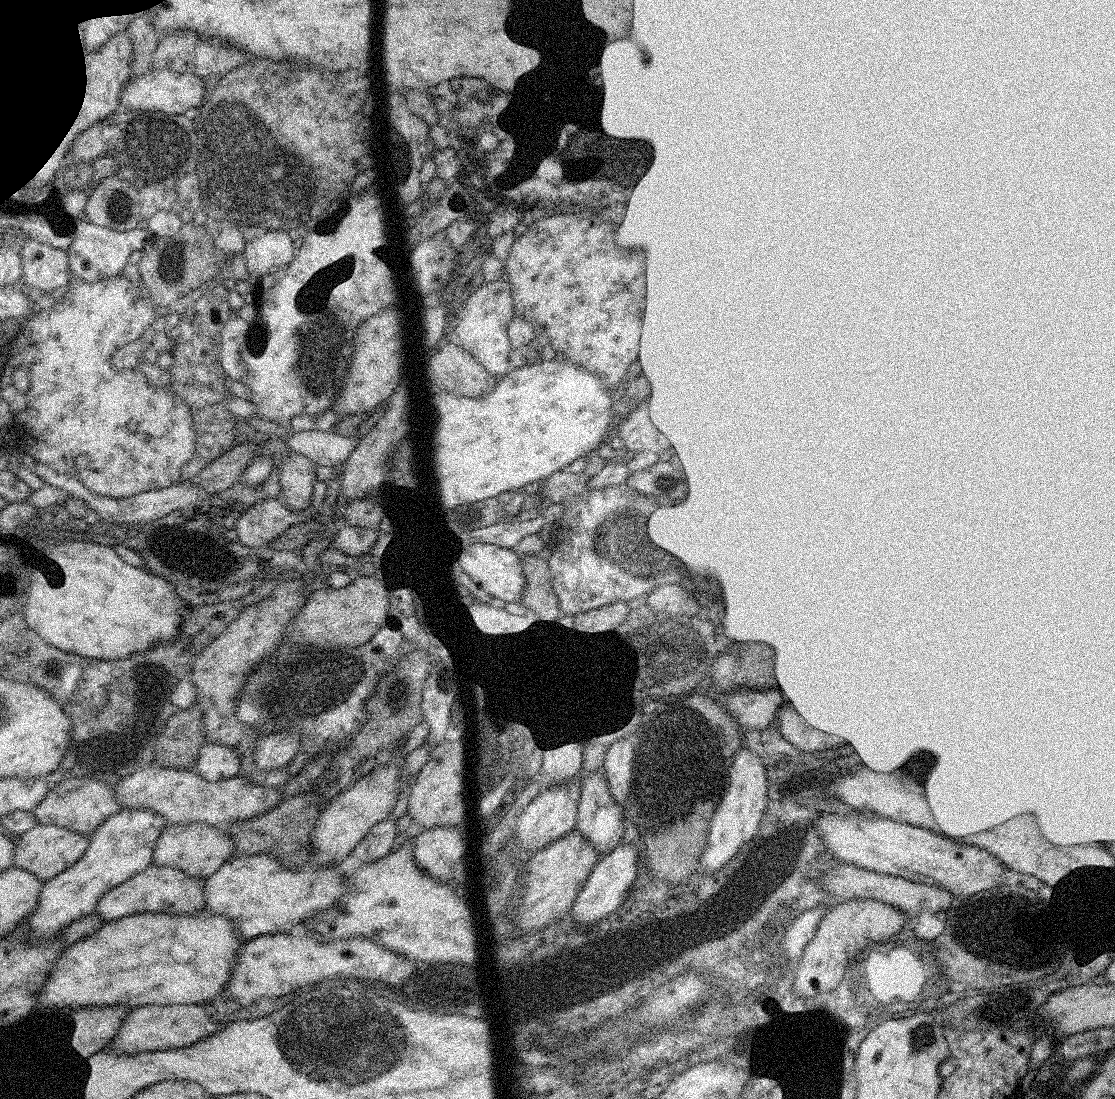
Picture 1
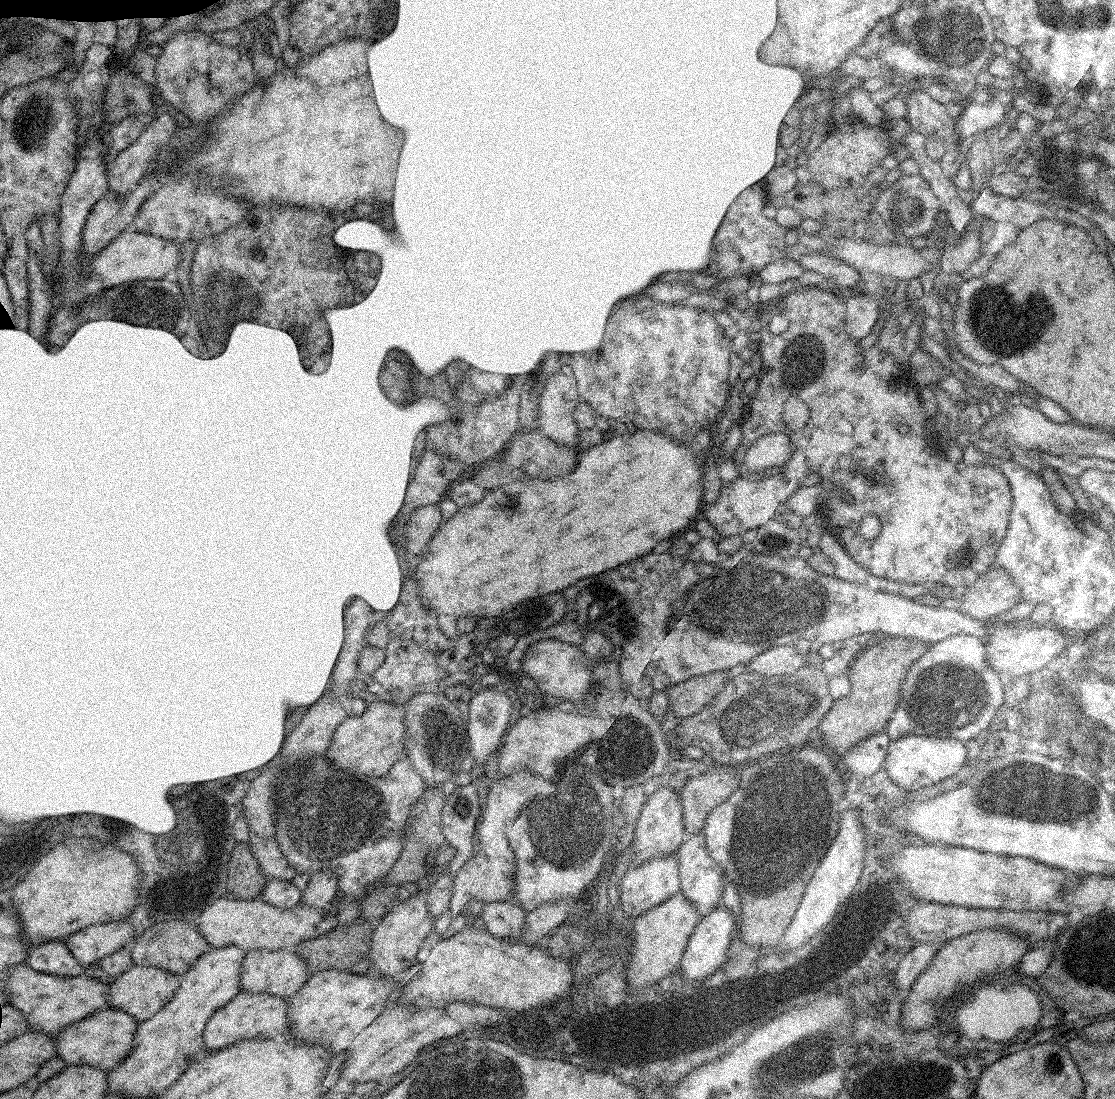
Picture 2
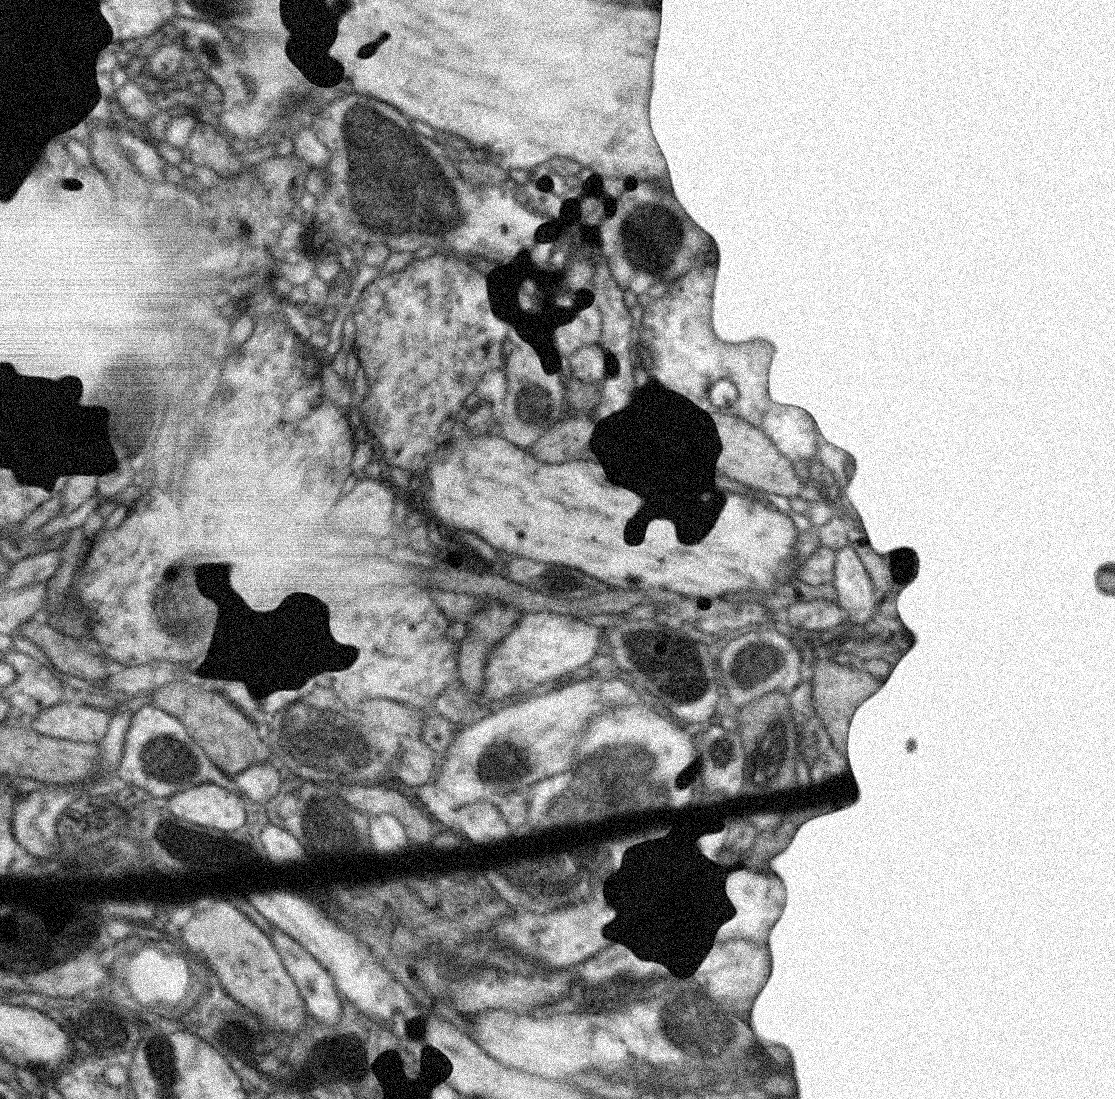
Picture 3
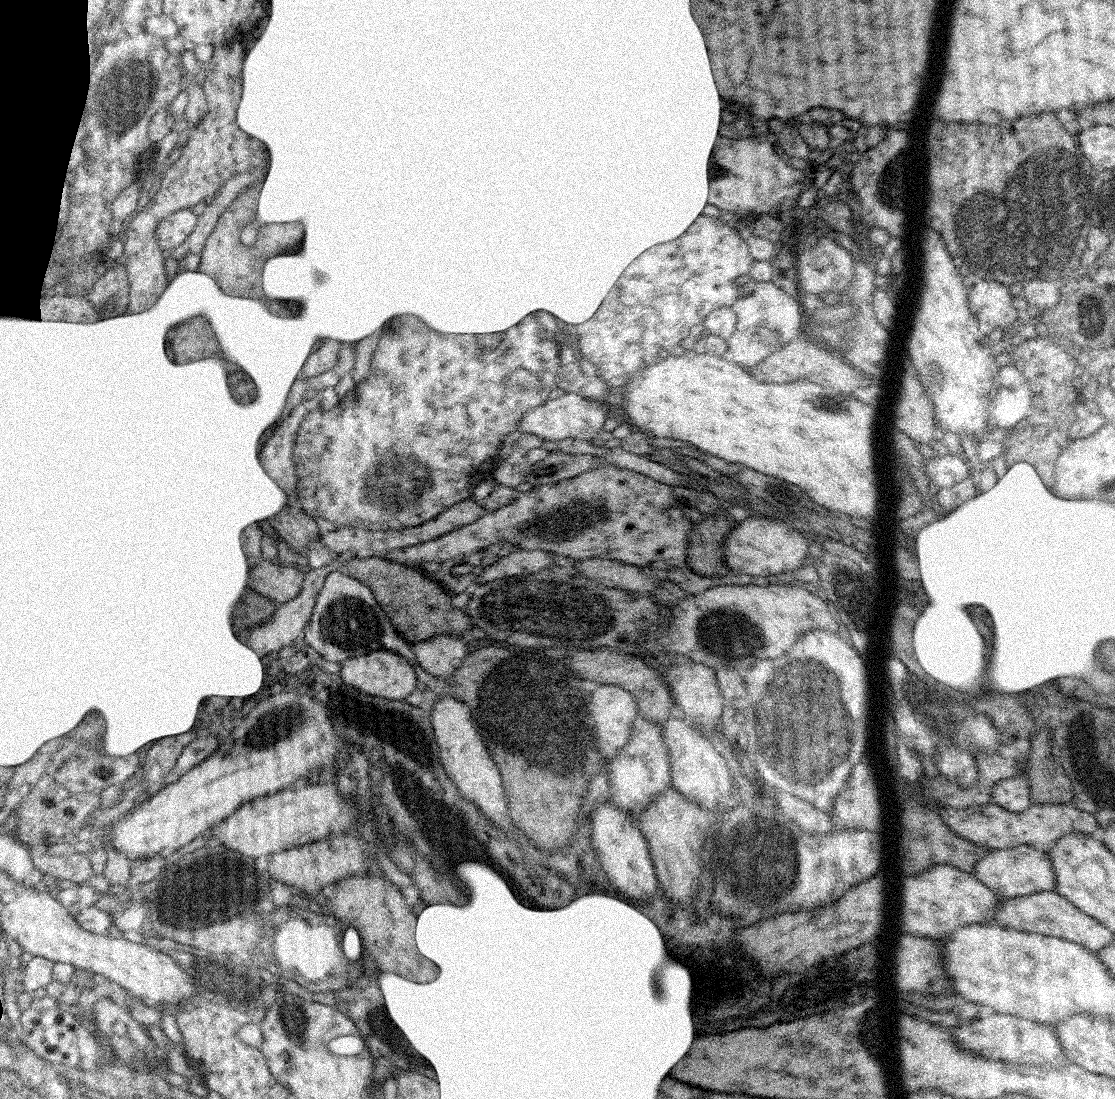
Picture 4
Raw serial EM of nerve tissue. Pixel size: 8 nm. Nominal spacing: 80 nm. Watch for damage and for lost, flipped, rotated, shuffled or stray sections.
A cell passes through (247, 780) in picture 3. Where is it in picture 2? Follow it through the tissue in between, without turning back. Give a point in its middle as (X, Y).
(868, 758)

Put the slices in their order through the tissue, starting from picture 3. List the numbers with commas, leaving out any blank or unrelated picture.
3, 4, 1, 2

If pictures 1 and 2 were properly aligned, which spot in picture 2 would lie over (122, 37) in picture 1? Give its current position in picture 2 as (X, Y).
(103, 209)

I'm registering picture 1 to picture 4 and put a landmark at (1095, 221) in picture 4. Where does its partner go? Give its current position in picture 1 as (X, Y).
(191, 166)

